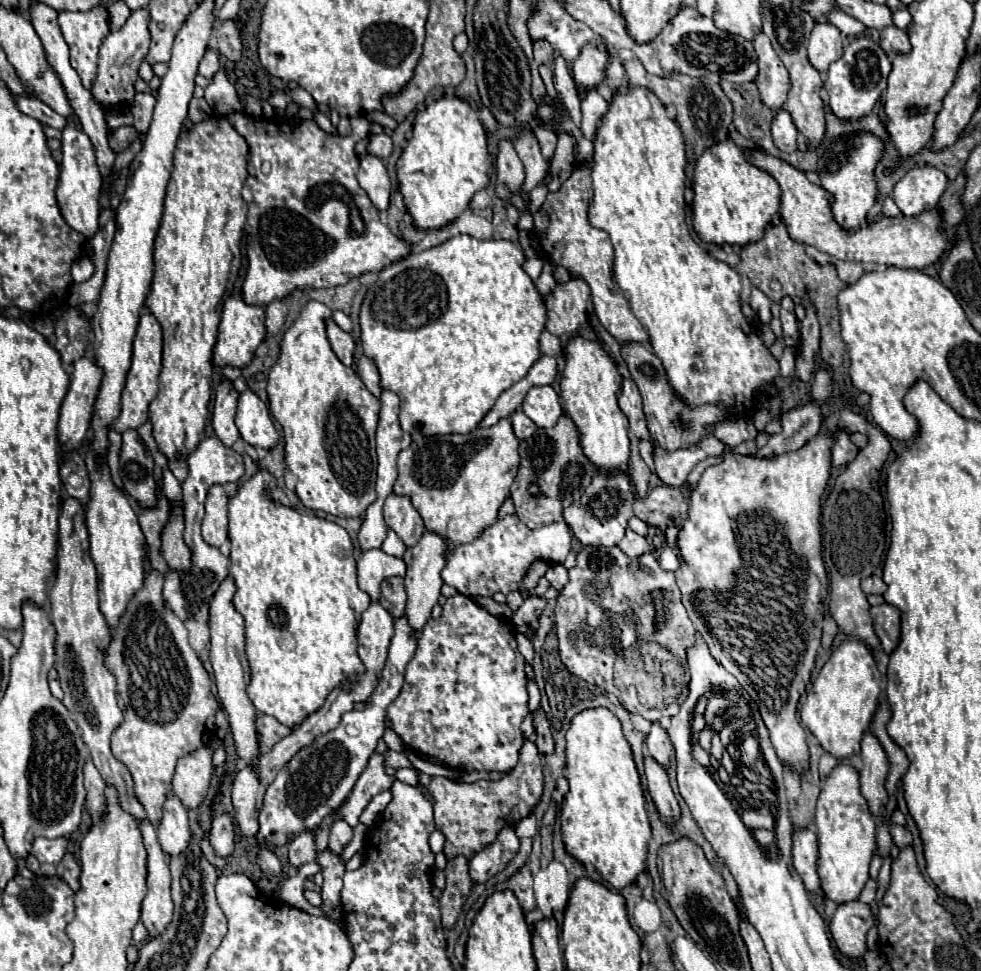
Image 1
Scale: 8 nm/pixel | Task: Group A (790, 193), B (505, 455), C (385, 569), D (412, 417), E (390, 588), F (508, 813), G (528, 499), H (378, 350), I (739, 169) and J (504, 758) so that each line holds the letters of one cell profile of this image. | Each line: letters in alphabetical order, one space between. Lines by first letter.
A
B
C
D H
E
F
G
I
J

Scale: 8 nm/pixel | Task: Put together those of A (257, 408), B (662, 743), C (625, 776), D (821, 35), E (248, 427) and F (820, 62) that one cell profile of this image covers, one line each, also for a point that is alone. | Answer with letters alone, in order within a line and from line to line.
A E
B
C
D F

